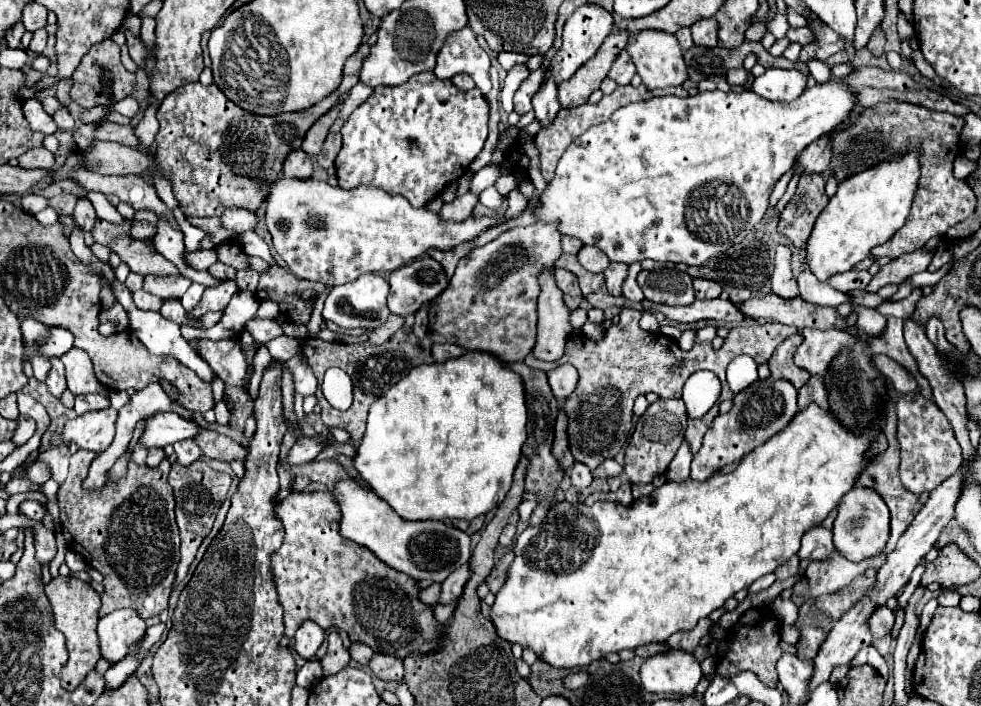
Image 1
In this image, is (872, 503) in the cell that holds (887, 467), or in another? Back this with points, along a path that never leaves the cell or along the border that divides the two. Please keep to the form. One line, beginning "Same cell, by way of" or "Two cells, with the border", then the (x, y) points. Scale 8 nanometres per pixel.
Two cells, with the border (858, 484), (874, 489), (881, 495), (889, 508), (890, 537), (884, 552)

